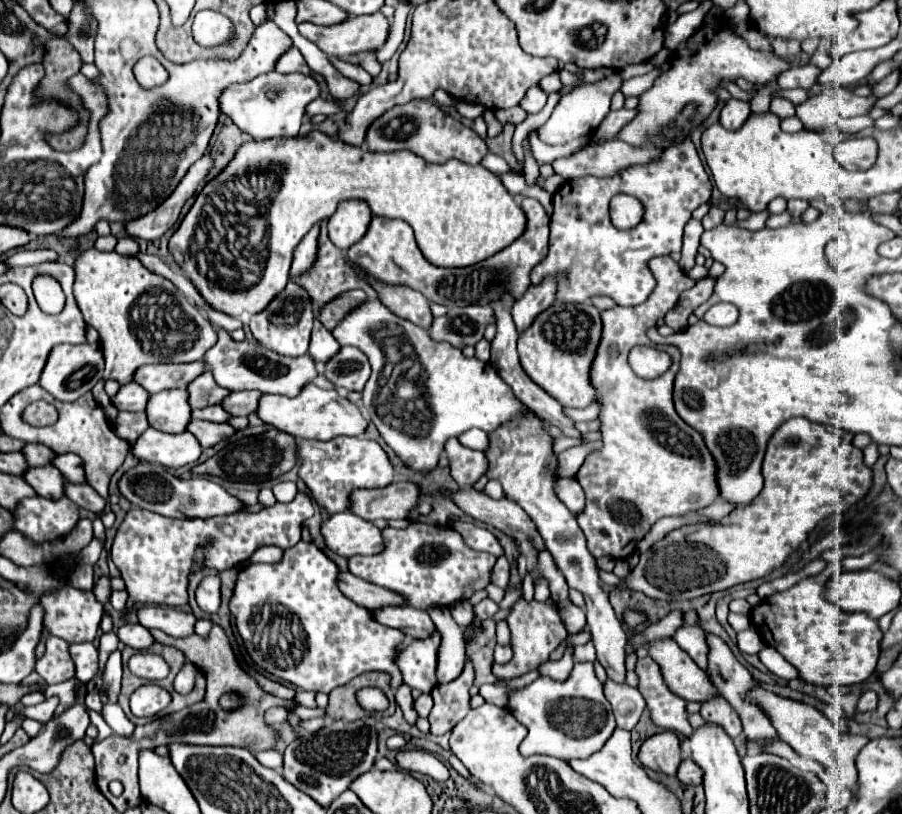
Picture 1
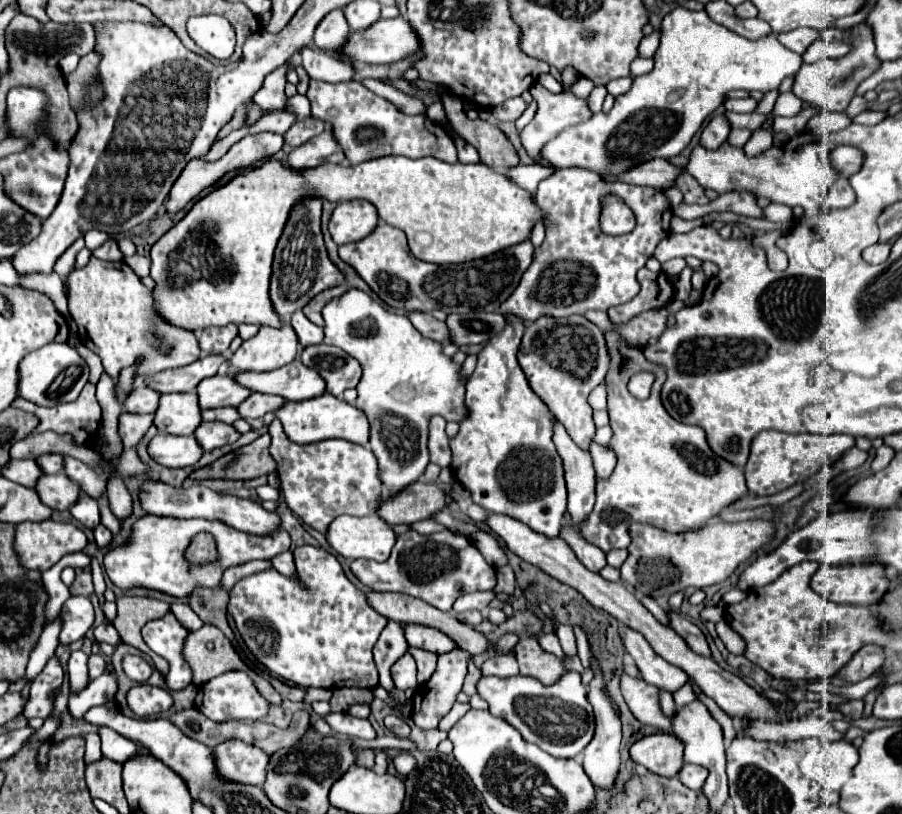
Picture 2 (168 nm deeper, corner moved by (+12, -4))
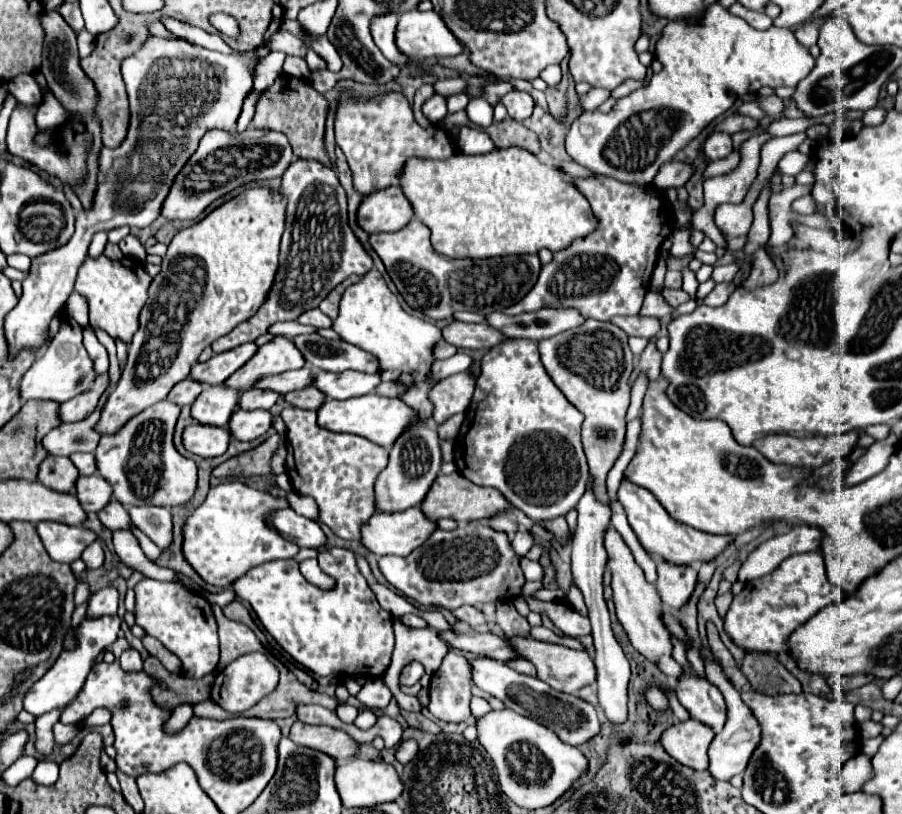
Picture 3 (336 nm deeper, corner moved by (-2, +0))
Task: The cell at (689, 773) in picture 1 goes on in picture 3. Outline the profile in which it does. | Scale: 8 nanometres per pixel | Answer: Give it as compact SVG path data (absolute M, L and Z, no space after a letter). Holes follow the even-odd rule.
M706 665L706 677L722 691L722 695L726 699L726 707L728 707L728 721L724 725L724 731L714 737L714 741L710 743L710 749L708 749L708 757L710 757L708 771L714 779L728 781L746 769L748 759L760 741L760 727L758 727L758 721L754 719L752 711L742 703L740 693L730 683L726 683L724 675L720 673L720 669L716 665Z

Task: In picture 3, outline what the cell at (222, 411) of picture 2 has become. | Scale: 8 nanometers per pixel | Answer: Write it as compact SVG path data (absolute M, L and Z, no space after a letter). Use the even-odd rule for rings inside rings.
M244 391L240 393L240 407L244 411L254 411L254 409L270 409L280 395L274 391Z

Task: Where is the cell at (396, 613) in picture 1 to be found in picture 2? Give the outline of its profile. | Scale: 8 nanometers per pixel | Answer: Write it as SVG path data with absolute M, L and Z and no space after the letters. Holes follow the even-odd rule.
M408 623L408 625L406 625L406 641L408 641L408 645L412 645L412 647L420 647L420 649L432 651L432 653L436 653L436 655L448 653L448 651L452 651L452 649L458 647L458 645L456 645L448 635L444 635L442 631L432 629L432 627L424 627L424 625L414 625L414 623Z

